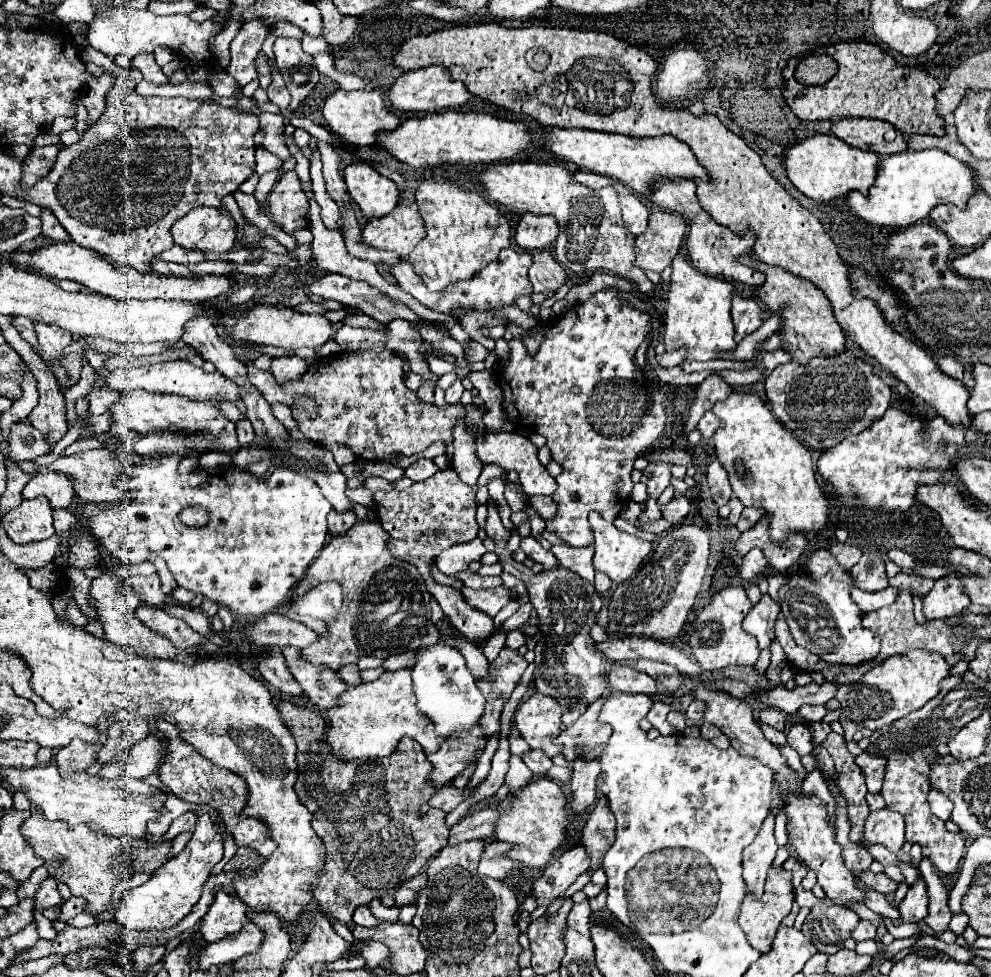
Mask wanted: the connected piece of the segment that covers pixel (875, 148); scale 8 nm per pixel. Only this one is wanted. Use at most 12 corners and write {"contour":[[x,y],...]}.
{"contour":[[840,118],[830,132],[880,156],[906,150],[884,120]]}

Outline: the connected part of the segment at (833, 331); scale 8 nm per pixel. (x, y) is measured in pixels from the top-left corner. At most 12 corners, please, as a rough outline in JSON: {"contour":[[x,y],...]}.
{"contour":[[780,266],[754,296],[780,316],[782,350],[800,364],[844,350],[832,306],[808,280]]}

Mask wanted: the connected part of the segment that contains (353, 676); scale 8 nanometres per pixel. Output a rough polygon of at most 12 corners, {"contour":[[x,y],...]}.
{"contour":[[348,664],[338,672],[346,684],[362,684],[360,668]]}

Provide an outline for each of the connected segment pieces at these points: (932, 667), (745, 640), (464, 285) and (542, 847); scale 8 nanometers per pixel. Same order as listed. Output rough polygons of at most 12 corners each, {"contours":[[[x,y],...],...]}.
{"contours":[[[928,650],[890,656],[836,692],[876,730],[920,710],[950,664]],[[724,588],[694,618],[702,670],[752,666],[758,642],[742,630],[744,588]],[[500,252],[470,280],[430,292],[402,260],[392,274],[430,310],[500,310],[532,294],[532,254]],[[540,778],[512,794],[488,842],[546,868],[568,842],[560,784]]]}

